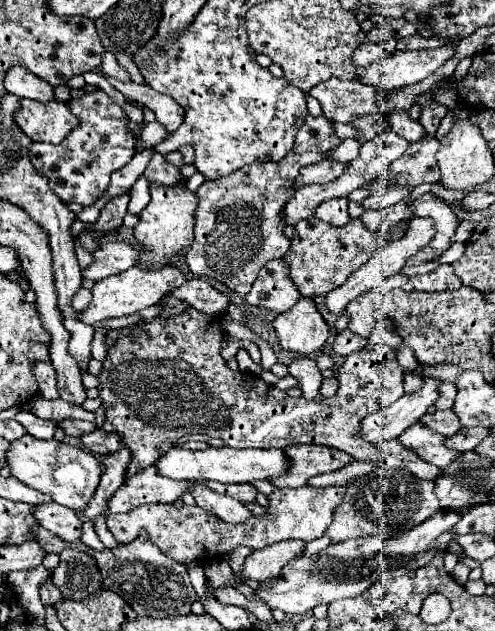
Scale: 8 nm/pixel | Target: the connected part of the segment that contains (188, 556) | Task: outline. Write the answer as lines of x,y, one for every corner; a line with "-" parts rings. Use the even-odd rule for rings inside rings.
303,485
297,489
275,489
267,497
269,499
267,513
253,515
245,523
239,523
239,525
225,523
217,519
215,515
205,513
197,505
181,505
177,509
175,505
169,505
169,503
155,503
155,505
137,507
127,513
107,515
107,527
119,543
129,543
137,539
141,531
145,531
151,543
155,543
161,549
161,553
171,557
173,561
187,565
187,563
201,559
201,565
205,565
207,555
211,559
221,559
223,555
227,555
239,545
245,545
251,549
263,549
283,539
313,541
321,537
333,519
333,511
337,503
341,503
343,489
345,485
325,487
325,489
315,489
311,485

